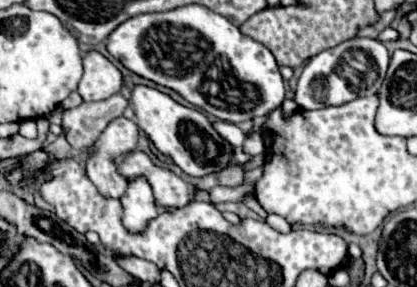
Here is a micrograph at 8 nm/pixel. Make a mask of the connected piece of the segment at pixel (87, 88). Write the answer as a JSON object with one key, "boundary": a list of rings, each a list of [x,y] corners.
{"boundary":[[[99,52],[83,54],[83,78],[77,92],[83,100],[107,100],[123,88],[123,74]]]}

